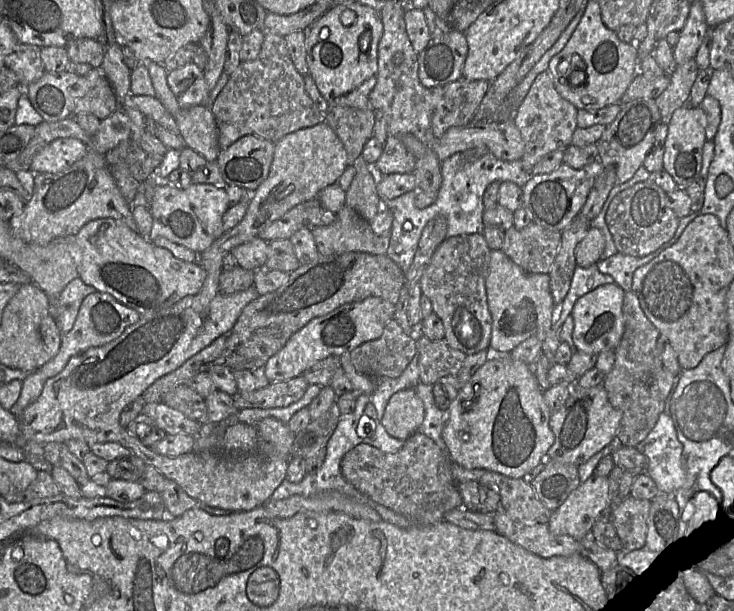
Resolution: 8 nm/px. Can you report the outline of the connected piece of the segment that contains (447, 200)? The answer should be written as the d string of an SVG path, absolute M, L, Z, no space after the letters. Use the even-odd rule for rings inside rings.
M459 152L444 160L441 164L442 184L438 191L436 201L424 208L419 209L415 206L415 197L418 190L409 191L394 199L381 199L382 209L389 209L393 214L393 222L390 228L390 241L386 255L393 260L406 274L408 271L418 242L421 238L425 225L437 215L444 215L447 219L446 237L457 235L468 235L482 233L484 229L483 196L487 187L493 182L513 182L523 188L532 176L532 173L526 172L522 168L520 160L503 161L496 158L492 153L482 153L474 160L468 160L468 154L471 152ZM410 221L412 229L405 231L403 223ZM400 244L402 252L396 253L395 246Z

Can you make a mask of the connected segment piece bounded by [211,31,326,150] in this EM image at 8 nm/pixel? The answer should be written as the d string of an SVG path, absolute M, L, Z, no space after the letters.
M265 31L257 58L239 64L214 101L211 111L218 127L221 150L245 135L275 143L289 133L325 122L326 116L307 94L304 77L292 62L285 37L268 31Z

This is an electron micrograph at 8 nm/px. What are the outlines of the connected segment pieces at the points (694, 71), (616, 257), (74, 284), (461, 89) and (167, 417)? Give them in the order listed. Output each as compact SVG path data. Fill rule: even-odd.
M690 59L683 64L675 65L670 73L664 73L669 74L670 83L668 87L663 91L663 93L655 99L655 103L659 108L663 120L668 120L668 118L676 109L681 108L685 105L689 105L688 101L690 98L691 88L697 77L698 71L699 69L695 62L695 59Z
M658 249L643 257L635 257L617 252L604 260L600 259L596 264L601 273L610 275L615 280L614 283L627 292L632 289L635 270L649 263L659 254L660 250Z
M77 277L67 284L56 301L51 302L50 315L55 319L61 334L72 329L83 299L96 291Z
M464 78L446 84L441 105L432 115L435 138L441 138L451 127L467 126L472 122L489 86L485 80L469 81Z
M145 403L142 414L150 417L158 429L167 434L188 434L197 436L202 424L187 418L183 413L164 403Z

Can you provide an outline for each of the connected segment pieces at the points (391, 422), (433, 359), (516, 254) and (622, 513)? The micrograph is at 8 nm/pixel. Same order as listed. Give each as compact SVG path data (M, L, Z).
M407 388L391 396L381 422L388 434L406 440L419 430L424 415L424 405L415 388Z
M422 335L416 340L419 381L433 385L445 376L457 376L466 359L466 354L451 348L444 339L431 341Z
M532 222L522 229L512 226L504 234L501 251L515 264L528 273L549 274L562 232Z
M629 495L609 509L611 521L626 550L645 546L650 501Z

